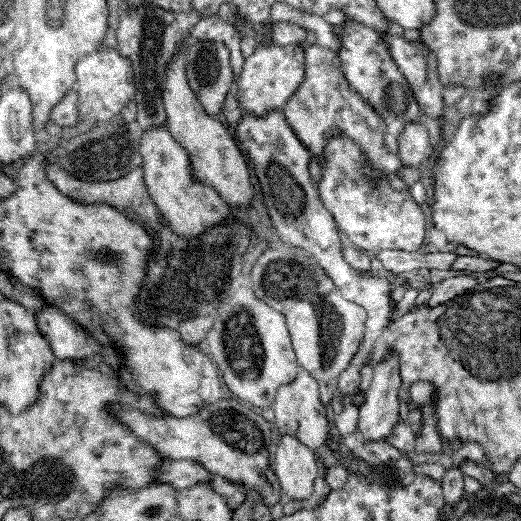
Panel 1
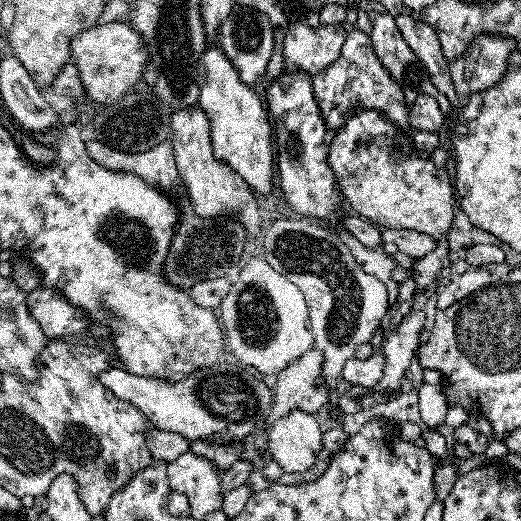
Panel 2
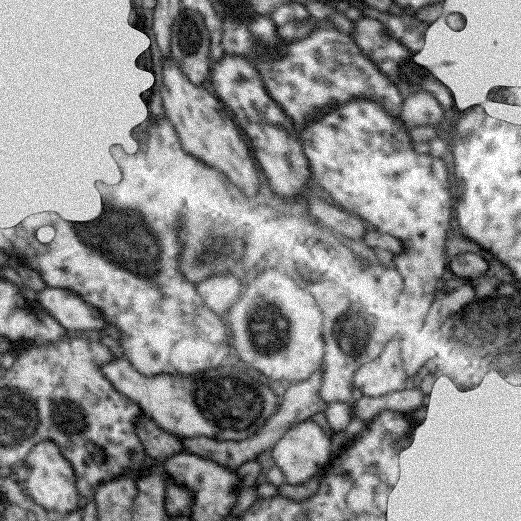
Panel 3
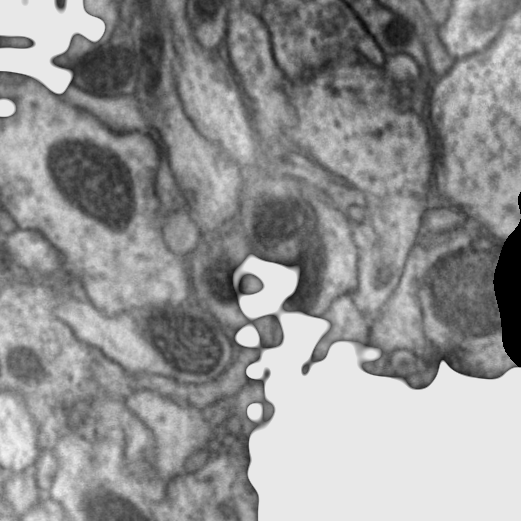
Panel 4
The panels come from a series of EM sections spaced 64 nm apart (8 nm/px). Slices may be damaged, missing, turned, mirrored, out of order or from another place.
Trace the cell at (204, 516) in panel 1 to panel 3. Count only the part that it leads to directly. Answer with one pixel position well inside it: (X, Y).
(215, 491)

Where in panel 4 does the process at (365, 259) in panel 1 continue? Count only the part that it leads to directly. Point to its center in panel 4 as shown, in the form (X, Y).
(299, 167)

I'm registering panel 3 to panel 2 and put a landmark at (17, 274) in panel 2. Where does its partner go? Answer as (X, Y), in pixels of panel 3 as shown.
(20, 274)

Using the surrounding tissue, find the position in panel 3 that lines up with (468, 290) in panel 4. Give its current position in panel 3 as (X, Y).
(491, 336)

